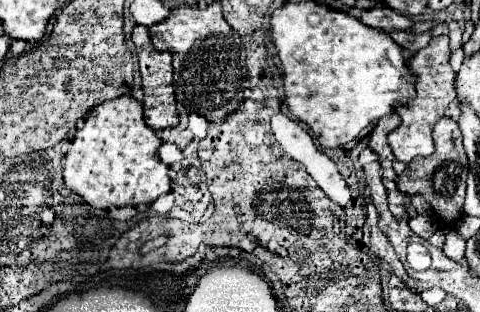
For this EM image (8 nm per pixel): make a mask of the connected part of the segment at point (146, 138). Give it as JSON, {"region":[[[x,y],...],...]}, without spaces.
{"region":[[[121,95],[117,99],[103,101],[101,105],[93,107],[85,125],[75,133],[73,145],[65,155],[63,165],[63,179],[65,185],[81,195],[89,205],[97,209],[109,209],[109,207],[125,207],[125,205],[151,205],[159,195],[169,193],[171,179],[169,179],[169,167],[159,159],[159,145],[163,141],[157,137],[157,133],[145,123],[143,119],[143,105],[131,95]]]}

